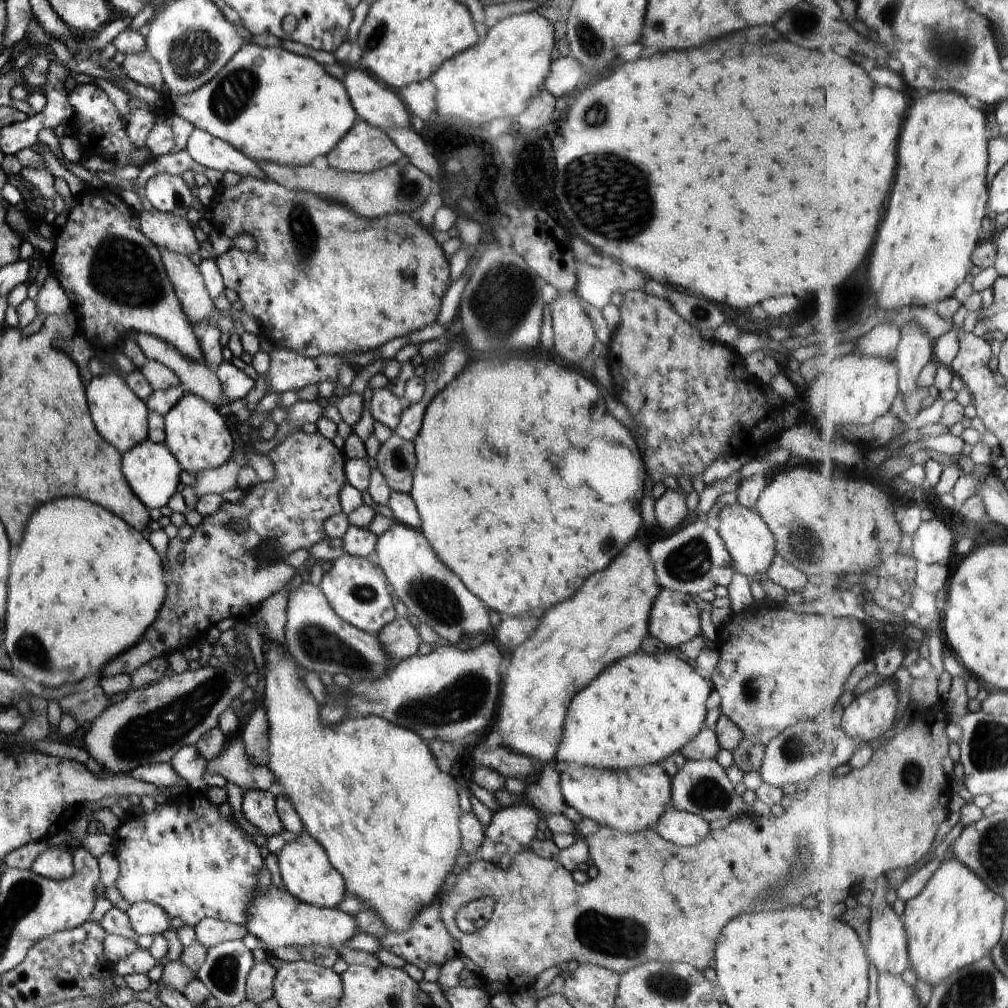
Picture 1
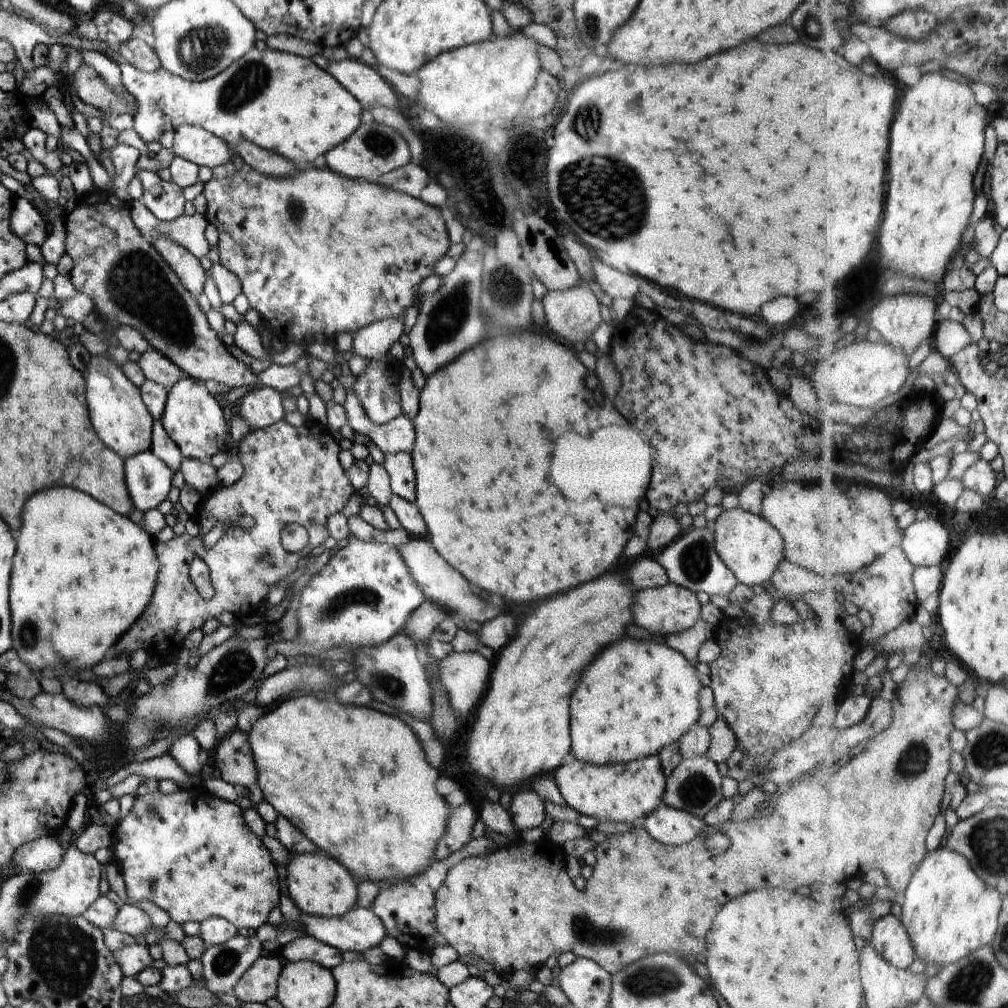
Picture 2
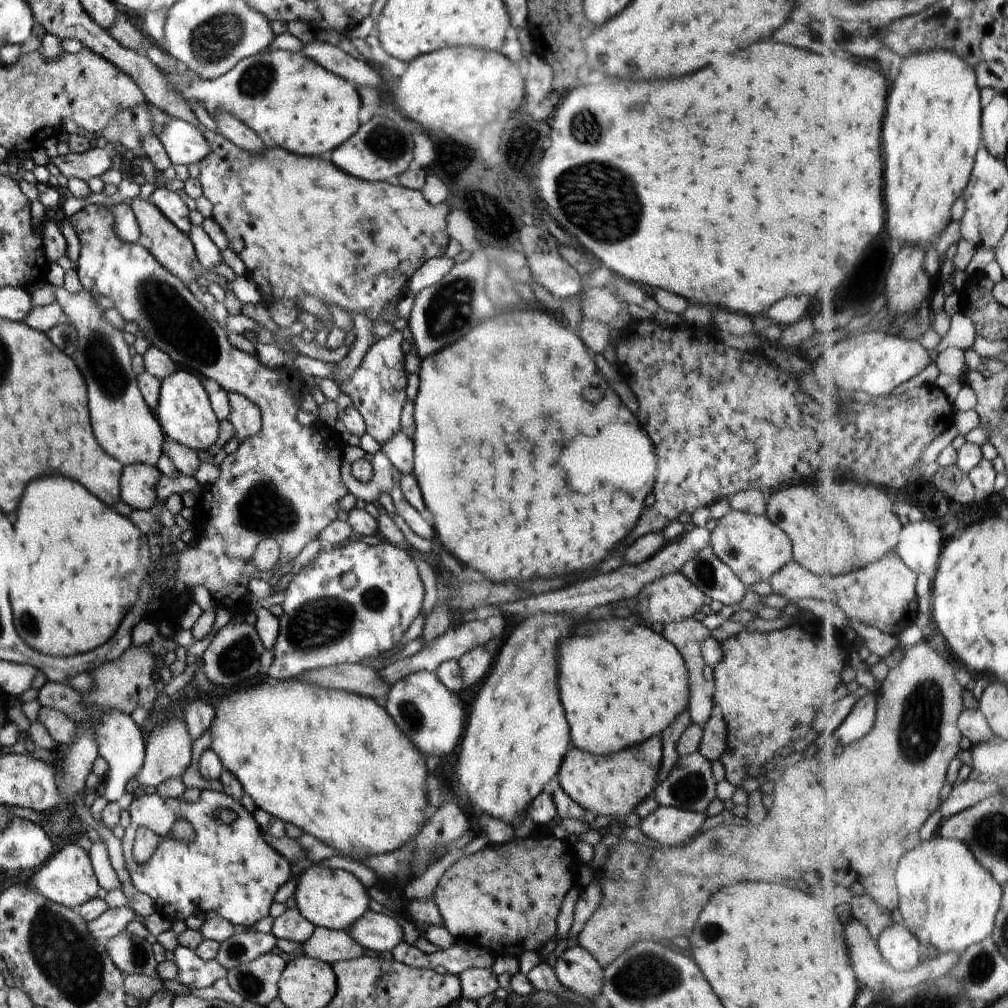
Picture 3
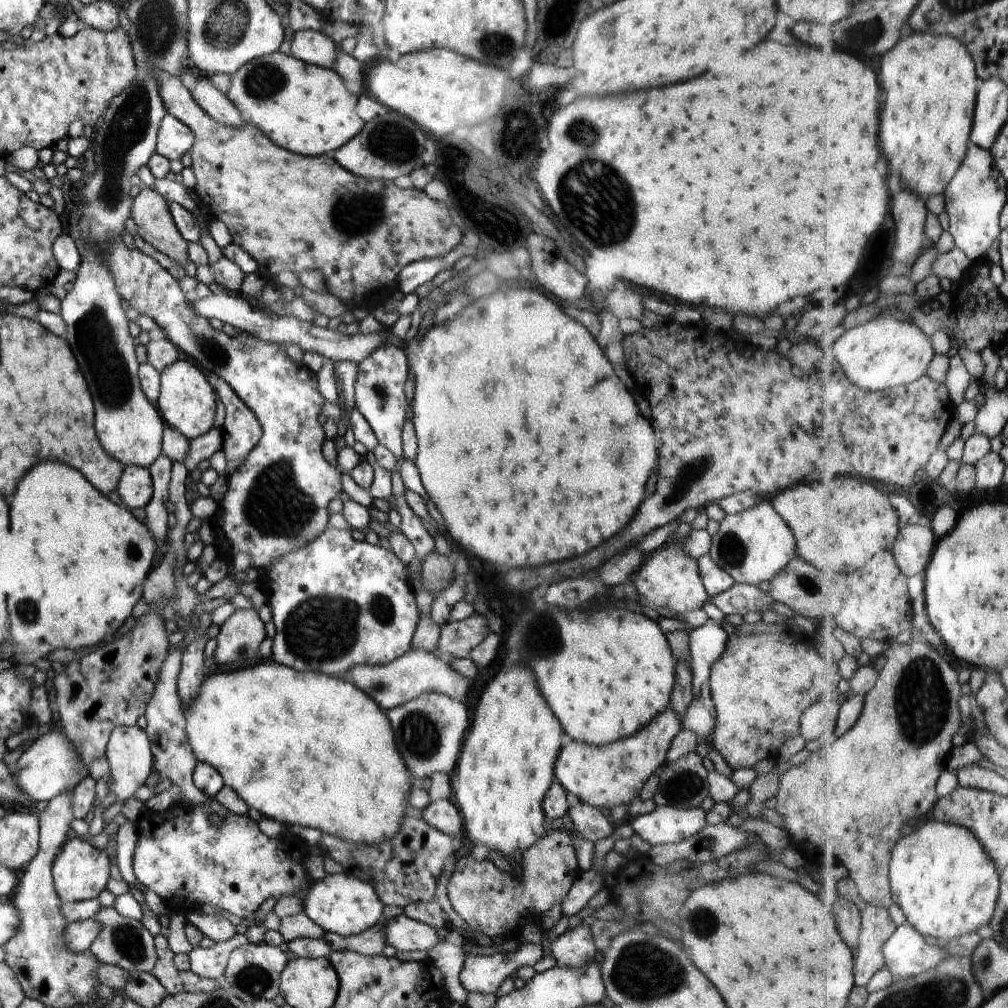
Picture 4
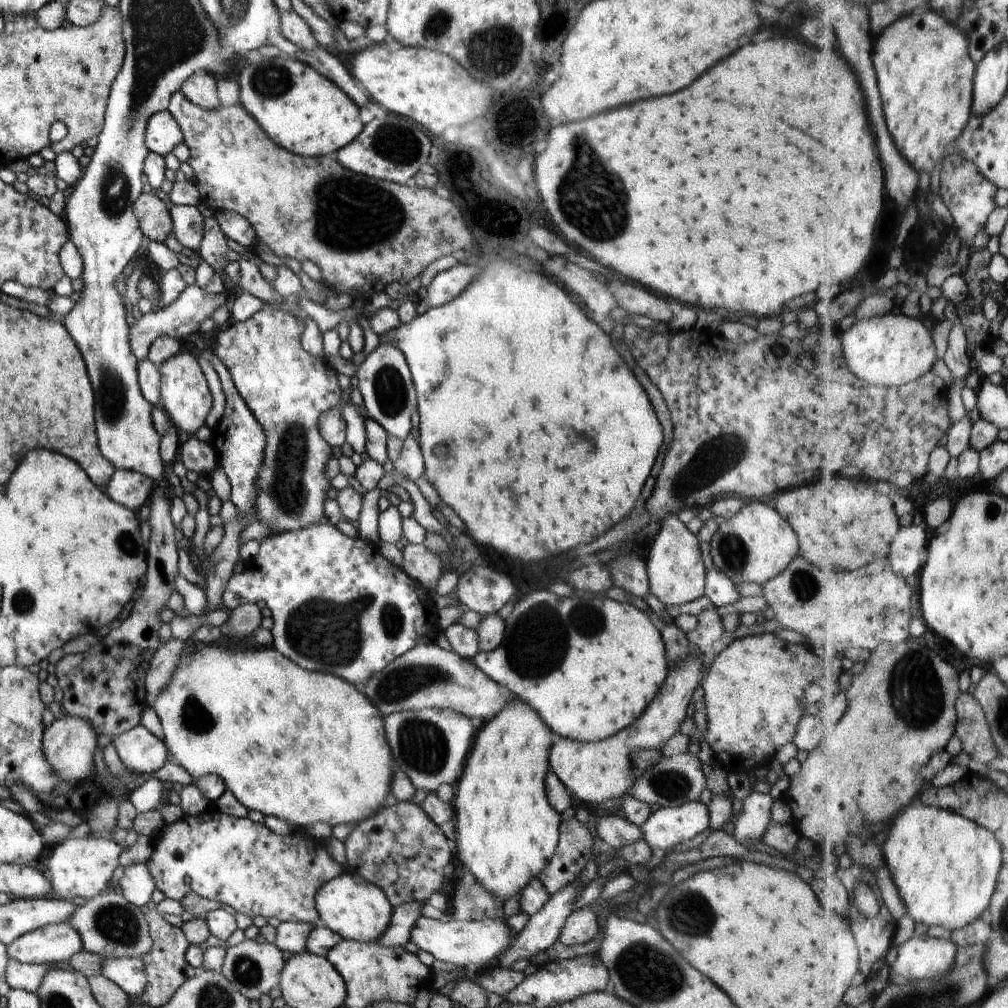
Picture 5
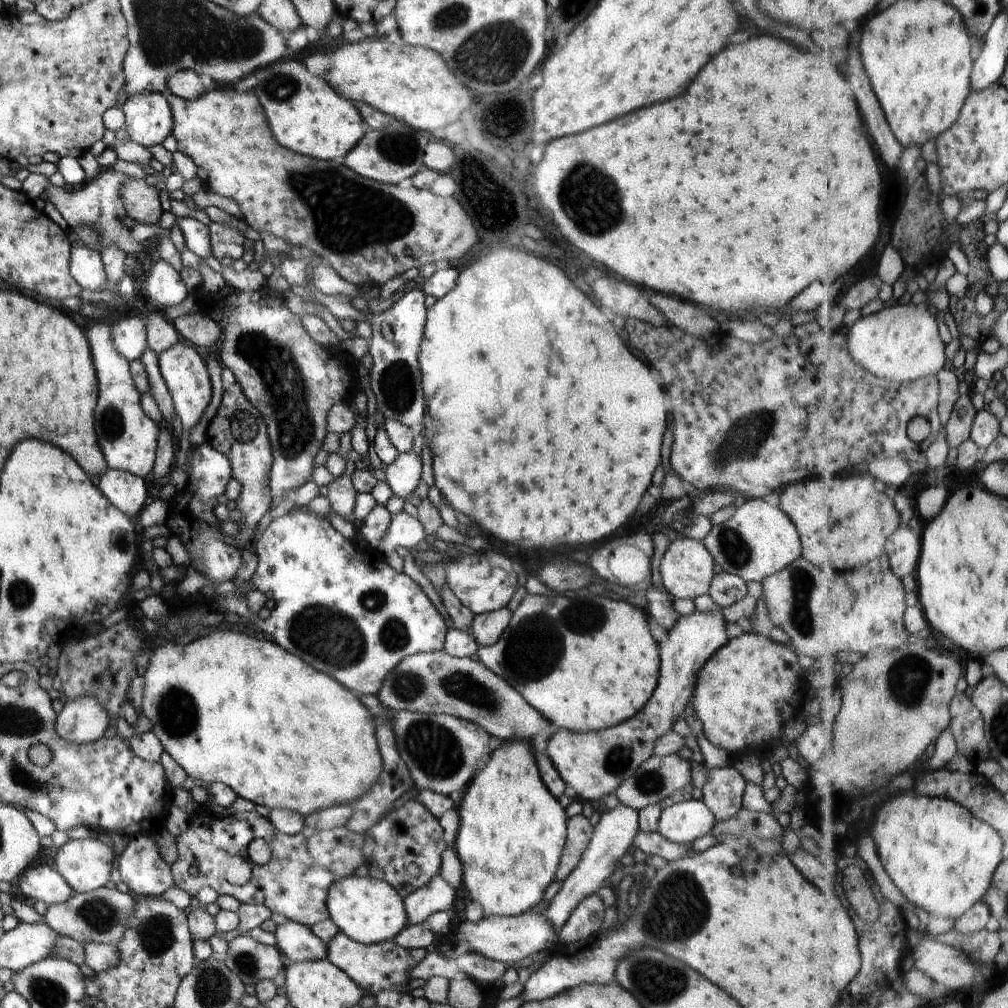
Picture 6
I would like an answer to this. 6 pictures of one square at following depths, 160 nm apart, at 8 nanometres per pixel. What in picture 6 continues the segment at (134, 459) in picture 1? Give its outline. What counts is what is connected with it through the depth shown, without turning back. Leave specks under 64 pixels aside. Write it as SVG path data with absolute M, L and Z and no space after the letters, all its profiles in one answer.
M110 469L104 471L97 479L96 486L106 498L128 515L139 528L140 510L144 508L148 492L144 479L131 472Z

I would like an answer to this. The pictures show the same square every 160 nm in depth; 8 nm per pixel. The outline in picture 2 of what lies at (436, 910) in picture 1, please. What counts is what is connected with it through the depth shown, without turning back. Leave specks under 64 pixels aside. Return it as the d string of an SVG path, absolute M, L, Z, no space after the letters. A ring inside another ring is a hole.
M522 790L512 798L509 815L518 833L541 826L546 818L543 800L532 790ZM487 837L472 839L458 852L455 852L440 861L430 863L424 868L421 875L418 875L409 881L382 888L377 897L373 900L369 909L383 922L382 926L387 934L393 939L396 939L399 942L399 946L402 946L404 950L408 951L414 948L420 950L420 952L431 954L435 948L446 947L448 945L445 936L442 936L436 928L434 897L437 888L442 886L448 869L456 866L456 864L468 857L489 855L496 852L498 849L500 848L496 843L489 840Z

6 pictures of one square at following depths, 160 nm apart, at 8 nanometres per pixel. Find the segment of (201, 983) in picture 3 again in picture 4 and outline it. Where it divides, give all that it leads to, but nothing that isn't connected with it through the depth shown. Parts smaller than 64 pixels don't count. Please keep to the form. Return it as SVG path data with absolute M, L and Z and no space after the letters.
M236 933L230 940L216 943L212 948L194 947L187 954L189 970L204 979L218 980L225 974L225 968L234 949L248 942L246 935Z

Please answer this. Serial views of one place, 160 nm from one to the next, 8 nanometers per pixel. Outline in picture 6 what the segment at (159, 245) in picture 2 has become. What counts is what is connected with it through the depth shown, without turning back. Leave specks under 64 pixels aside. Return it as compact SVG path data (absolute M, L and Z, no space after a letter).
M127 176L121 195L127 216L132 220L140 224L158 224L163 209L159 192L154 187L148 186L145 180Z

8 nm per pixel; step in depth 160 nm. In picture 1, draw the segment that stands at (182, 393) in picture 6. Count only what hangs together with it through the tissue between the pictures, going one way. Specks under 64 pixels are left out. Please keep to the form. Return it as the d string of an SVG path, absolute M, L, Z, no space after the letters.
M186 394L180 402L163 416L165 422L165 445L176 457L182 471L197 475L208 469L226 464L233 455L236 440L226 426L218 410L197 396Z

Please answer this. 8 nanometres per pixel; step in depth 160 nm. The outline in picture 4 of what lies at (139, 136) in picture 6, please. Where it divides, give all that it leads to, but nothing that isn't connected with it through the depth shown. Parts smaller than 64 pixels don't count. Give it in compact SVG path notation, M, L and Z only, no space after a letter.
M166 113L159 124L155 152L170 161L180 161L190 152L195 141L194 133L180 119Z

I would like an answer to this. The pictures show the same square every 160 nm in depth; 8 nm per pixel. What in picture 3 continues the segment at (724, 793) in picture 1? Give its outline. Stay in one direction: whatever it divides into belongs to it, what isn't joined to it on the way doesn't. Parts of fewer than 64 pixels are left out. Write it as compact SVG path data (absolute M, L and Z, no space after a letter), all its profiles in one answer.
M698 751L685 757L679 757L668 778L658 782L652 795L660 807L674 807L695 813L706 813L708 804L717 797L717 780L712 774L711 762Z

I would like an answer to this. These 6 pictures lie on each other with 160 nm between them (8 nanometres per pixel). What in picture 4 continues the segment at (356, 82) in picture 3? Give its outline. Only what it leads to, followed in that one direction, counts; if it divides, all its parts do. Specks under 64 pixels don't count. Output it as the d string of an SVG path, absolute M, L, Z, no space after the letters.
M296 31L291 43L293 57L311 65L334 70L336 64L335 42L320 31Z

